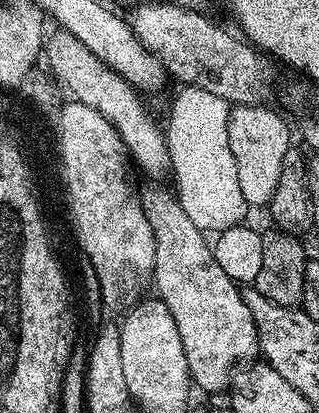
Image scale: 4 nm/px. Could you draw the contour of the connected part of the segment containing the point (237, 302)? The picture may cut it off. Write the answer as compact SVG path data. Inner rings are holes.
M150 184L147 187L146 191L141 191L140 201L155 240L153 289L157 297L168 304L168 312L172 312L176 332L180 332L180 344L184 344L184 360L188 360L191 383L210 394L218 394L221 390L223 393L230 385L230 376L235 367L249 363L259 353L258 333L252 312L248 312L248 306L244 304L239 283L232 281L228 272L216 264L216 256L207 235L196 228L192 220L188 220L188 212L184 212L182 200L177 193L162 184Z

